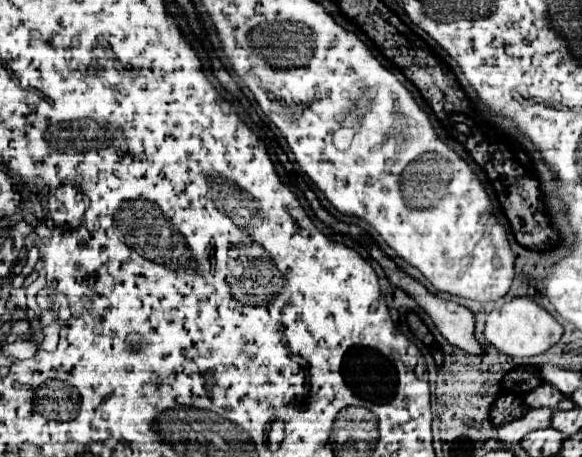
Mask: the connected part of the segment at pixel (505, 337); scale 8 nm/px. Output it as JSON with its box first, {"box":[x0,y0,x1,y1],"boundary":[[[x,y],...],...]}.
{"box":[485,298,563,356],"boundary":[[[513,298],[513,300],[505,302],[499,310],[493,310],[489,314],[487,324],[485,324],[485,340],[489,344],[493,344],[497,350],[501,350],[503,354],[509,354],[509,356],[535,356],[535,354],[543,354],[553,344],[557,344],[561,336],[563,336],[563,326],[541,304],[533,302],[531,298]]]}

